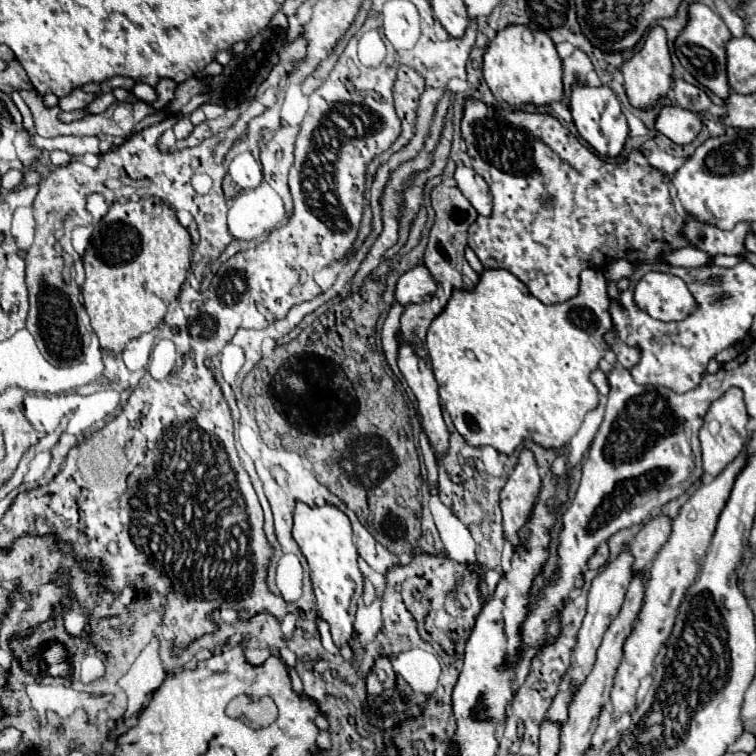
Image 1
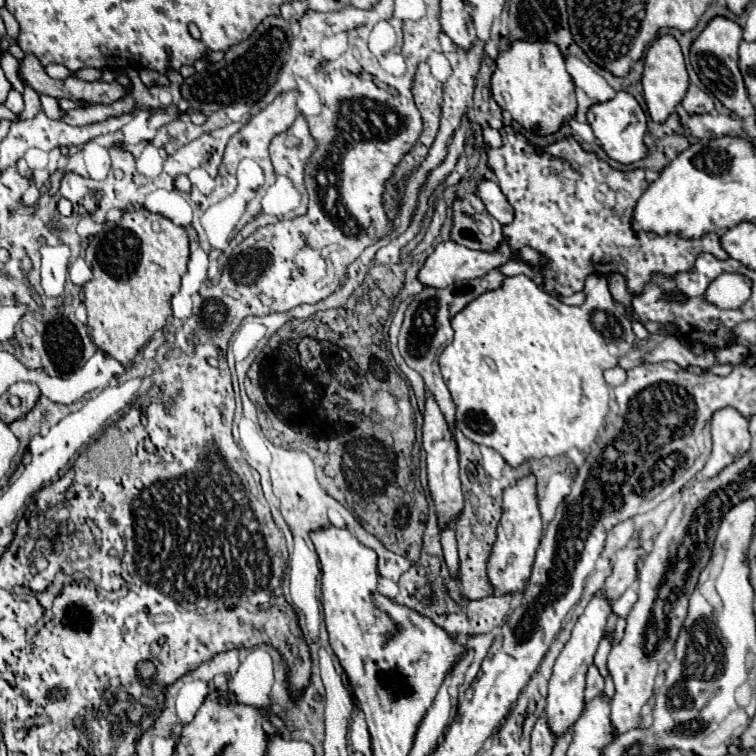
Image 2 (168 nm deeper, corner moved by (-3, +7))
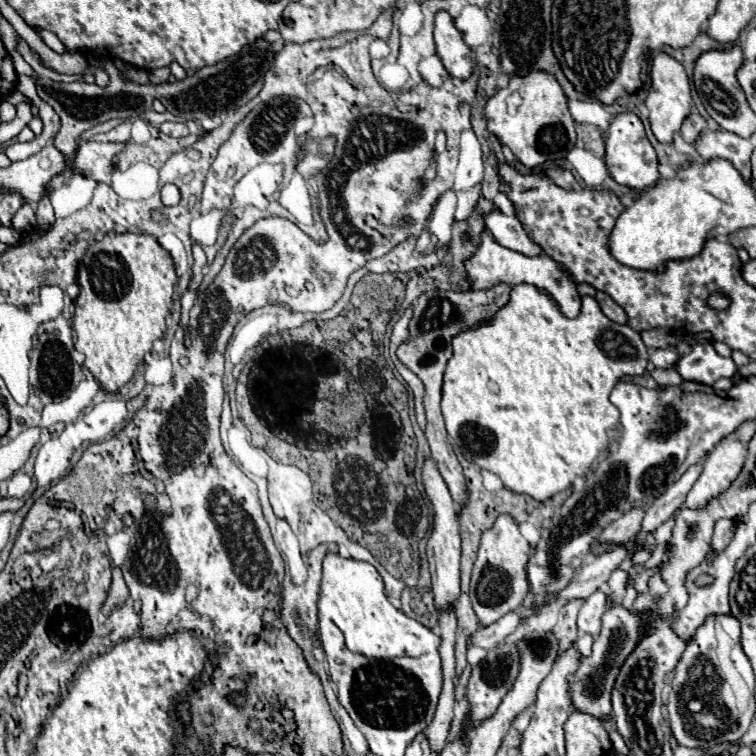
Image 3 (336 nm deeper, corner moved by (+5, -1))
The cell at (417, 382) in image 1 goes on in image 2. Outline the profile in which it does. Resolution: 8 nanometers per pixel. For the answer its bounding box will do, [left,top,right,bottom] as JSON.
[422,390,464,528]

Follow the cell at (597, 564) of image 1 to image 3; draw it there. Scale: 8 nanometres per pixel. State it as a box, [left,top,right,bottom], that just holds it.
[600,508,644,544]

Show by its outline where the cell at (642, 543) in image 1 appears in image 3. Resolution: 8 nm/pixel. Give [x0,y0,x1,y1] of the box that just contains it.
[578,590,606,638]

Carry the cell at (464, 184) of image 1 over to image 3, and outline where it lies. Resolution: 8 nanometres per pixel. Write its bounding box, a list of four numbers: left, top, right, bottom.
[486,212,544,256]

